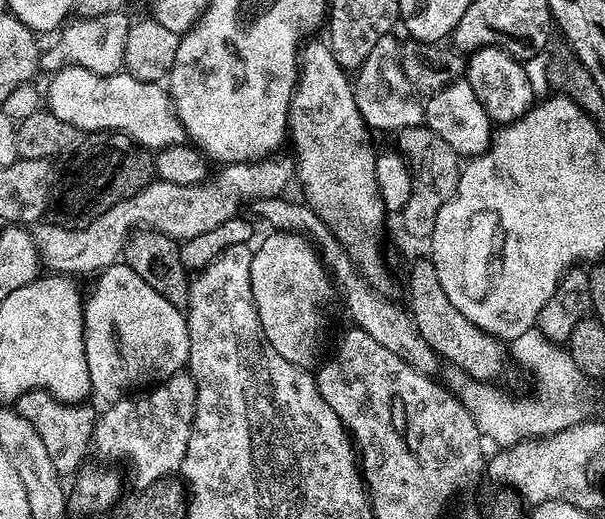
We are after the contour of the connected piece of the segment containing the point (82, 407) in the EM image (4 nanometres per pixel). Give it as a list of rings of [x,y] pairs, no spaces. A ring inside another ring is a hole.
[[[39,388],[20,394],[16,401],[17,412],[24,418],[28,418],[32,426],[36,426],[40,438],[44,440],[44,447],[52,458],[52,466],[56,466],[60,474],[77,473],[78,469],[87,463],[86,455],[91,455],[96,419],[93,406],[95,407],[90,402],[69,404]]]

